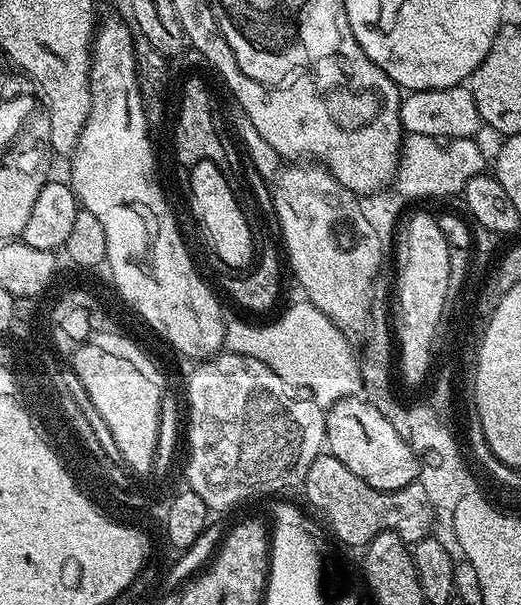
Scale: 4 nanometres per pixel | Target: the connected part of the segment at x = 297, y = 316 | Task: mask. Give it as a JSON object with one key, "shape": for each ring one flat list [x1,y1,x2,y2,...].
{"shape":[[301,303,294,305,283,317,275,319,271,325,249,325,246,321,227,320,226,323,226,344,225,348,232,353,242,353,252,359,260,359,280,379,284,379,291,387,303,385,305,392,314,398,316,404,323,407,333,406,335,403,344,400,346,397,353,397,362,388,361,371,359,369,359,358,350,350,347,334,337,329,315,305]]}

